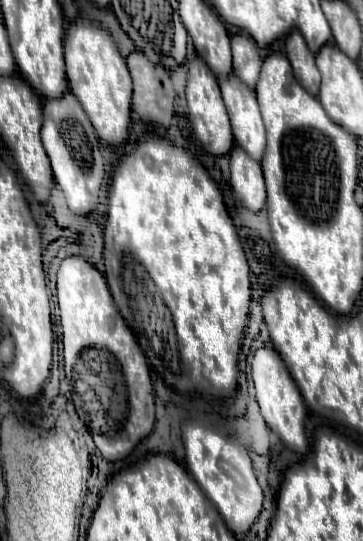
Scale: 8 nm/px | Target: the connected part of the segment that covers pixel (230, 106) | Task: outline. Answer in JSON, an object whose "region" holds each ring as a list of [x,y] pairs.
{"region":[[[234,74],[226,80],[218,80],[222,98],[230,116],[234,142],[254,160],[262,160],[266,148],[266,130],[262,124],[262,116],[258,112],[258,102],[254,92],[246,88]]]}

